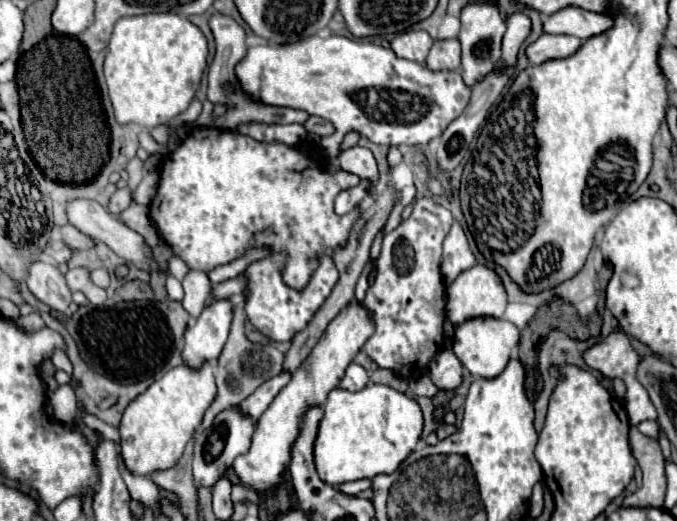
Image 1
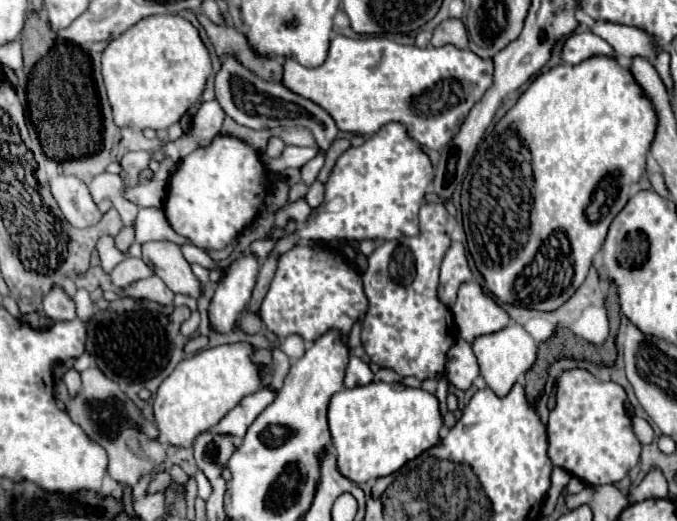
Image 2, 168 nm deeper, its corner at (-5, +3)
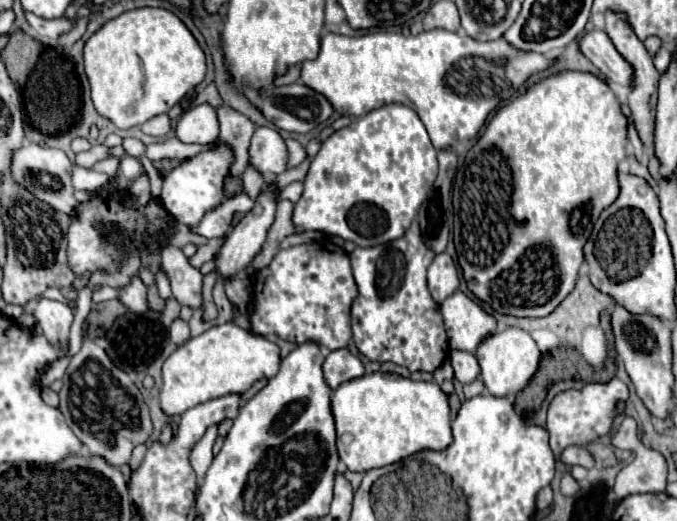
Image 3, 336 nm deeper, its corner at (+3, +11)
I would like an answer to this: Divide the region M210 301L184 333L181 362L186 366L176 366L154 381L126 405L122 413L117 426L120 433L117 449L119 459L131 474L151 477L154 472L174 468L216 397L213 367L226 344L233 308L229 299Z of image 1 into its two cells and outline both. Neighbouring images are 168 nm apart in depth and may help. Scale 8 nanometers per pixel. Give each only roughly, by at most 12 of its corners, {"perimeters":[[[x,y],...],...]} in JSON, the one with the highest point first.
{"perimeters":[[[229,299],[210,301],[183,336],[181,362],[217,361],[231,328]],[[214,362],[176,366],[124,409],[131,474],[174,468],[216,397]]]}

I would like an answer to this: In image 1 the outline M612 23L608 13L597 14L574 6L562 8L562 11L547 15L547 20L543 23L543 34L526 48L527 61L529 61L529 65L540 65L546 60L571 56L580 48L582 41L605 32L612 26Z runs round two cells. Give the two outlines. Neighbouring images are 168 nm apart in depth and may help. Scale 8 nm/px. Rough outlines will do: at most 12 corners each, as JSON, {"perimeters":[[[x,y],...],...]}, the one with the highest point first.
{"perimeters":[[[569,6],[547,15],[543,33],[584,41],[605,32],[608,13]],[[543,33],[526,48],[529,65],[571,56],[582,41]]]}

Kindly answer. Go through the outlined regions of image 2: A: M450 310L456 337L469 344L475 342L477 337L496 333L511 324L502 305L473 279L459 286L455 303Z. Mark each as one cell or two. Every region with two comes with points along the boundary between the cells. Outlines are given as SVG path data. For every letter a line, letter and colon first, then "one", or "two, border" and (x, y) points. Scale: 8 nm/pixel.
A: one

